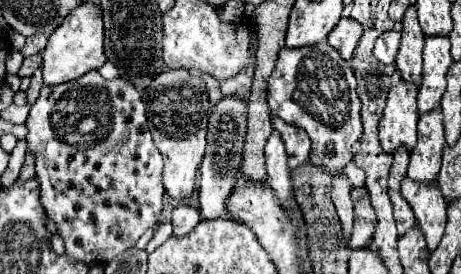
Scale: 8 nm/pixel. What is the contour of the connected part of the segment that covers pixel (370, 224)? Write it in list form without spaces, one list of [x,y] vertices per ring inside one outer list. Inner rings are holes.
[[[365,187],[353,189],[351,191],[351,201],[355,207],[355,223],[353,223],[353,233],[349,237],[349,247],[351,249],[363,249],[369,245],[373,231],[375,231],[375,211],[369,203],[369,193]]]

